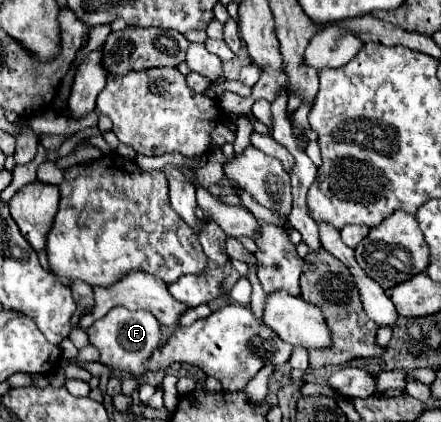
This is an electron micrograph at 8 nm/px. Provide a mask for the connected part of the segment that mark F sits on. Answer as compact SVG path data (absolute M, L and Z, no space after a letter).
M115 306L115 310L111 310L107 316L93 322L87 328L87 334L89 334L89 342L101 352L101 358L99 358L101 364L113 370L125 370L131 374L143 374L147 358L151 358L153 350L163 342L161 326L155 318L151 318L151 314L143 310L131 312L125 306Z

